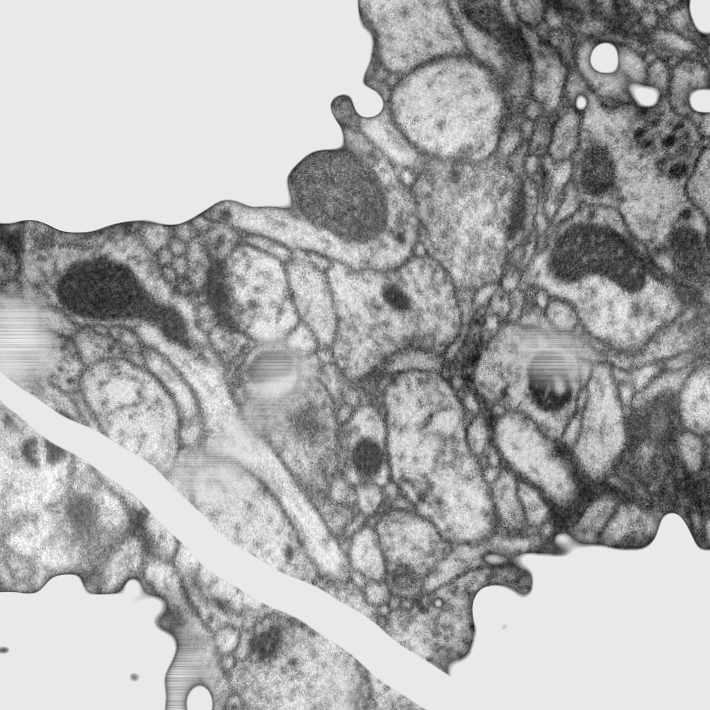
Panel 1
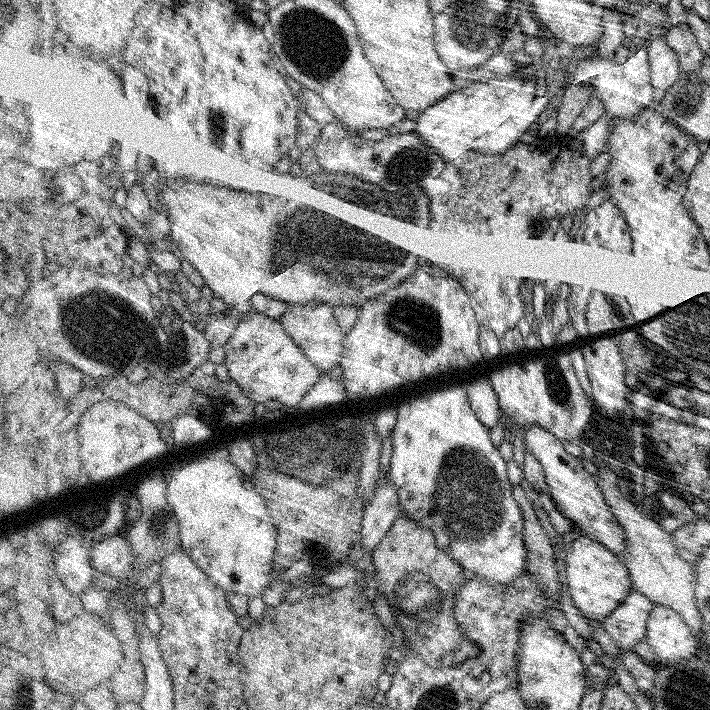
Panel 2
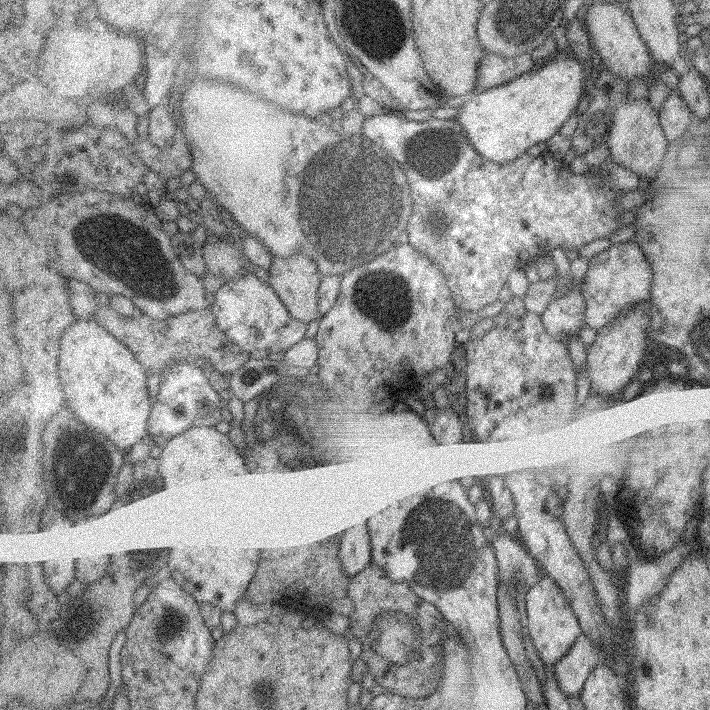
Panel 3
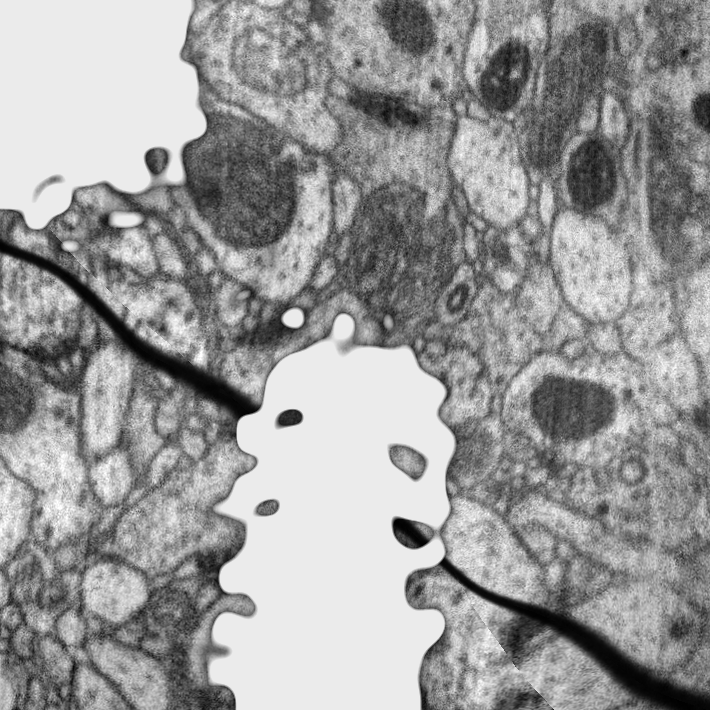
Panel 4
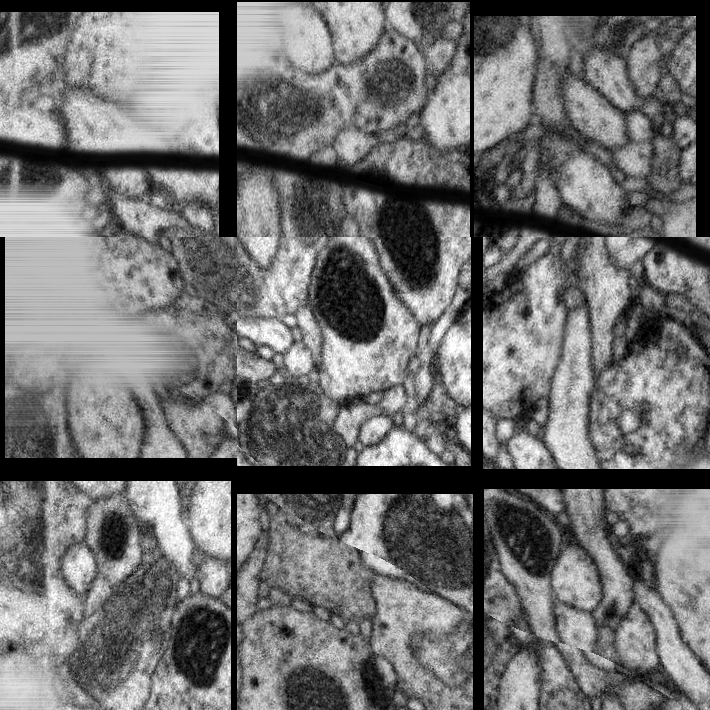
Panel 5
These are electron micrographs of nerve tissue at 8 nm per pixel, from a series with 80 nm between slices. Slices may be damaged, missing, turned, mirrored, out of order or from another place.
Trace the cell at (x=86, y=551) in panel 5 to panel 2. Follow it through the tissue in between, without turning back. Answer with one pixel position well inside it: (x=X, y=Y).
(x=73, y=559)

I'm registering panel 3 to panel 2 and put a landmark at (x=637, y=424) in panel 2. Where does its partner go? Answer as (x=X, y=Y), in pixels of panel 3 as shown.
(x=635, y=444)

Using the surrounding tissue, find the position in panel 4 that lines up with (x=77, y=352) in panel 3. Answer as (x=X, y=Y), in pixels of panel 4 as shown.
(x=610, y=294)

